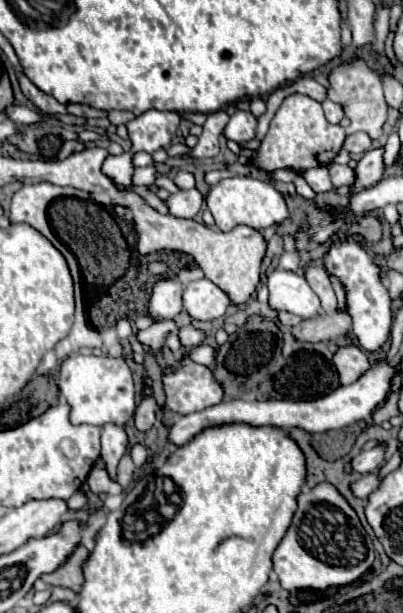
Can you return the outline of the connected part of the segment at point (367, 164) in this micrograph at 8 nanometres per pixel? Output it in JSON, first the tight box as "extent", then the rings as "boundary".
{"extent":[349,148,385,194],"boundary":[[[383,148],[365,152],[365,156],[355,166],[355,182],[353,182],[349,194],[357,194],[365,188],[371,188],[371,186],[375,186],[375,182],[381,180],[383,172],[385,172],[381,156],[383,156]]]}

